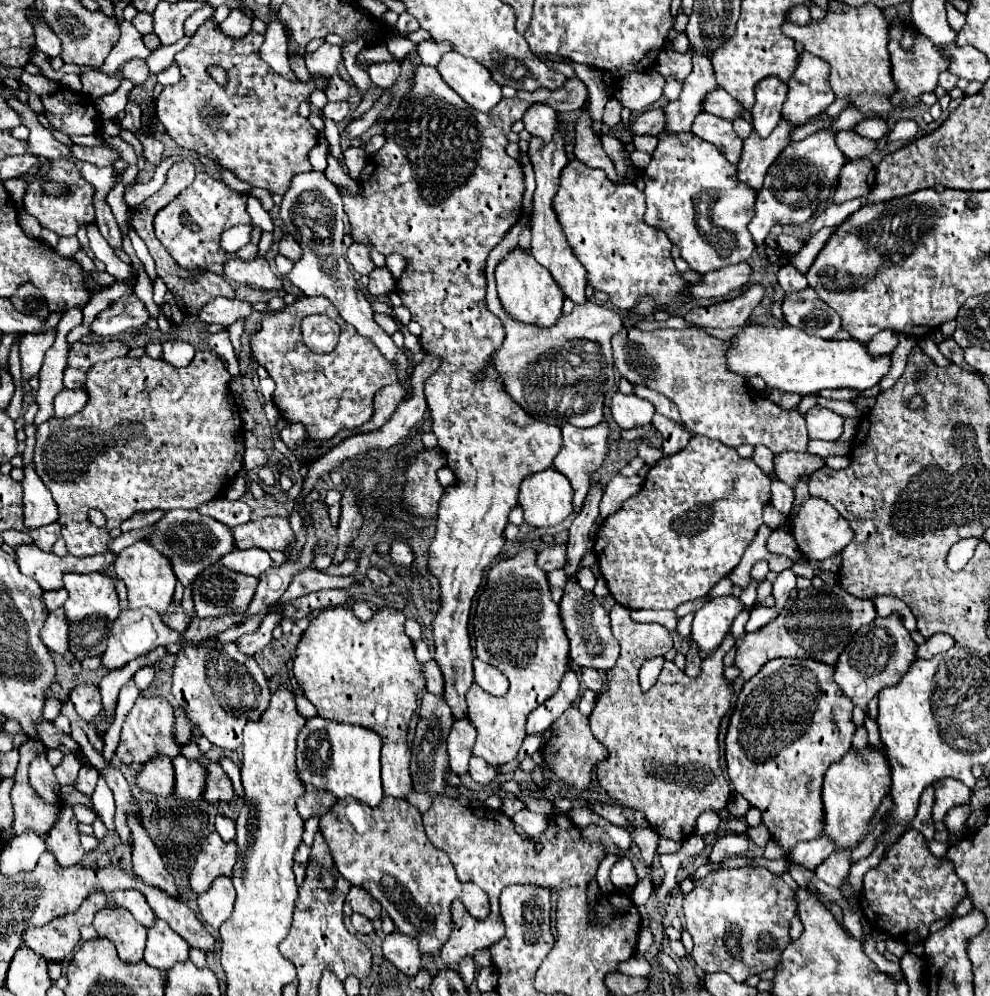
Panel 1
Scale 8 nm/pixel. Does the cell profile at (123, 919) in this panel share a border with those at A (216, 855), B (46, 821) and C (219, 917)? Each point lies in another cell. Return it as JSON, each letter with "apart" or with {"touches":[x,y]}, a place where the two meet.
{"A":"apart","B":"apart","C":"apart"}

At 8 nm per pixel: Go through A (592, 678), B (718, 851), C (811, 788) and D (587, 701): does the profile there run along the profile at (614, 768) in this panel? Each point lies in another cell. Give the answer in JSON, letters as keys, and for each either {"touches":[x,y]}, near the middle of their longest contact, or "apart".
{"A":{"touches":[603,683]},"B":"apart","C":{"touches":[730,785]},"D":{"touches":[592,707]}}

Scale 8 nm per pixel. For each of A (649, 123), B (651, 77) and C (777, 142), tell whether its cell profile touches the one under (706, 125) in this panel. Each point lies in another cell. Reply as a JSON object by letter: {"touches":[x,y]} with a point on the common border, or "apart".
{"A":"apart","B":"apart","C":{"touches":[742,152]}}

